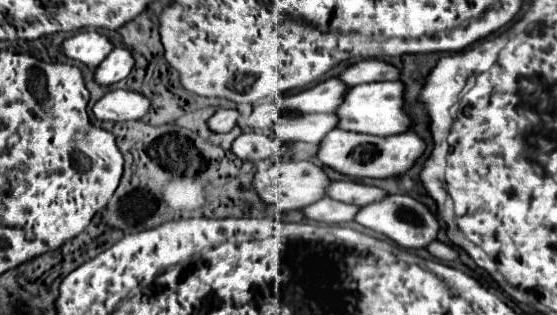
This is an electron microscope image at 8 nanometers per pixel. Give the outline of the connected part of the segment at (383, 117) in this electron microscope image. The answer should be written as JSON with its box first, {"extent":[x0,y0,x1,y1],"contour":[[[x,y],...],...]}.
{"extent":[336,82,410,136],"contour":[[[372,82],[372,84],[360,84],[346,90],[342,104],[336,108],[338,126],[348,132],[358,134],[372,134],[372,136],[392,136],[402,134],[410,128],[410,118],[404,114],[404,102],[402,102],[402,90],[404,84],[400,82]]]}

